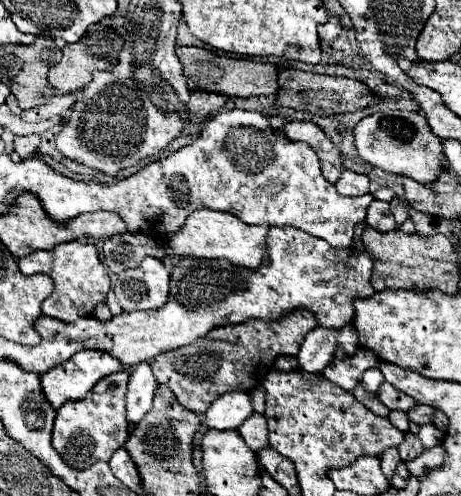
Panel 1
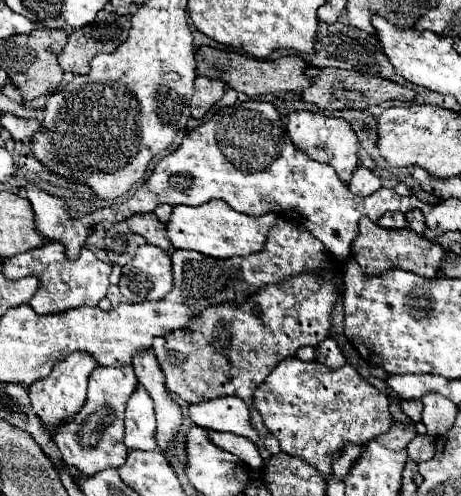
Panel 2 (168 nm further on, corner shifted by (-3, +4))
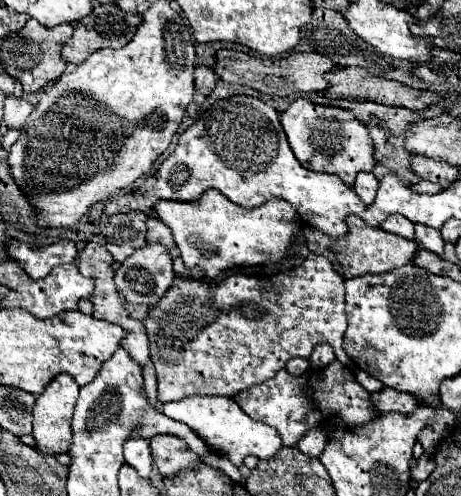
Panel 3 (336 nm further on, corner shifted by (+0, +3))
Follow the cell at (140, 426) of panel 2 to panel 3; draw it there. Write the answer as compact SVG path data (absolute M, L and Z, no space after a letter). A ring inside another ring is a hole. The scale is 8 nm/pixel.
M130 438L124 444L124 460L138 472L138 476L150 478L152 456L150 456L150 446L144 438Z

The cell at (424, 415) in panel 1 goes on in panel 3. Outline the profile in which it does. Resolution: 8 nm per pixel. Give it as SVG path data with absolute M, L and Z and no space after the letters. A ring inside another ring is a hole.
M382 388L372 394L372 404L376 404L376 412L388 414L388 412L402 412L410 414L416 410L416 398L412 394L396 392L392 388Z

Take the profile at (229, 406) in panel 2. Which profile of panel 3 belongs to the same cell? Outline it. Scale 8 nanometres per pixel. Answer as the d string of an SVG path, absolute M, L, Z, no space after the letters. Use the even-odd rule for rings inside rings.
M194 396L184 398L178 402L166 402L162 406L162 412L178 422L184 422L188 428L192 428L210 448L216 450L216 454L228 458L234 466L242 466L242 460L246 456L256 456L260 460L274 456L282 448L280 434L272 430L268 424L262 424L258 420L252 420L246 412L240 410L240 406L232 398L222 396Z

